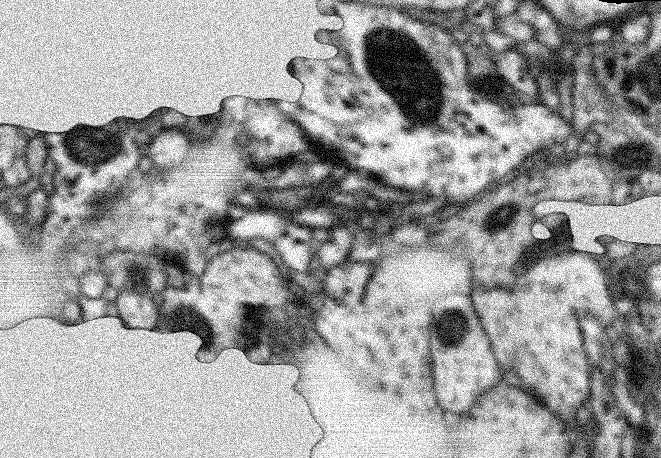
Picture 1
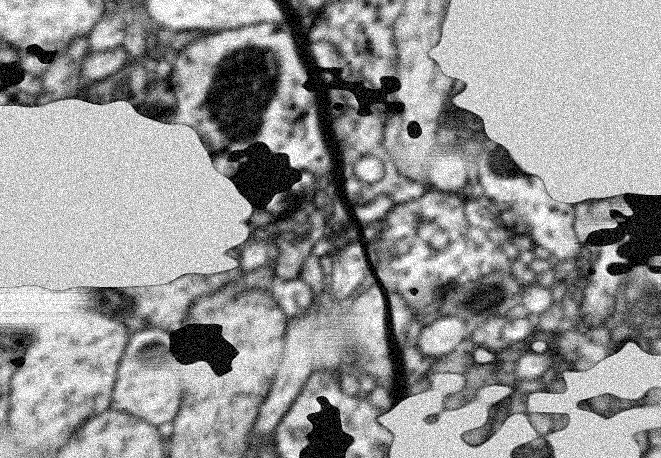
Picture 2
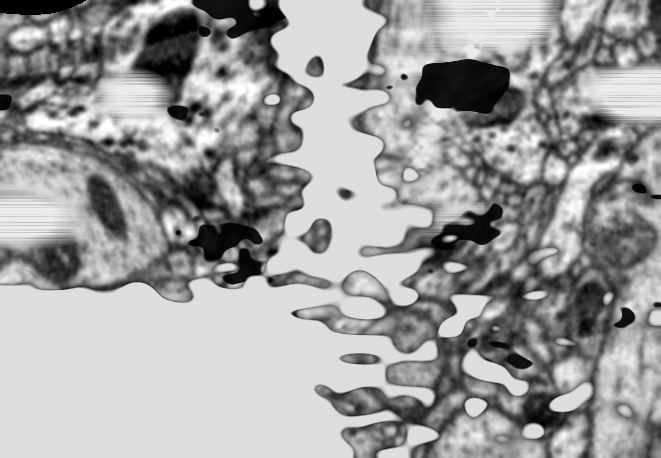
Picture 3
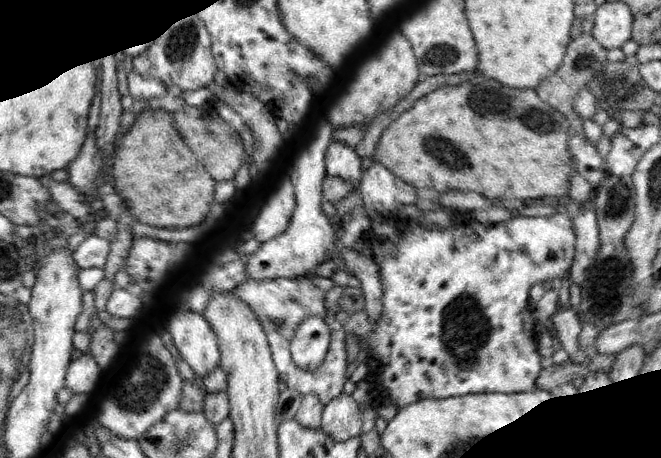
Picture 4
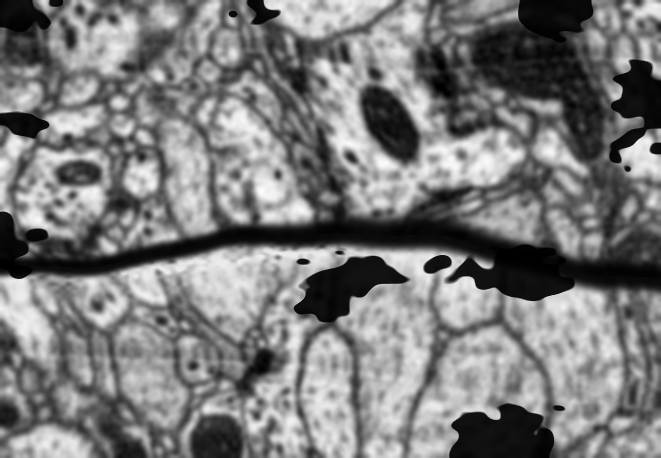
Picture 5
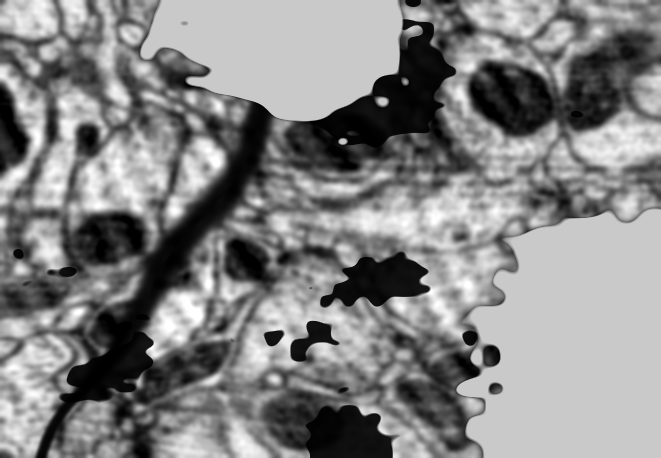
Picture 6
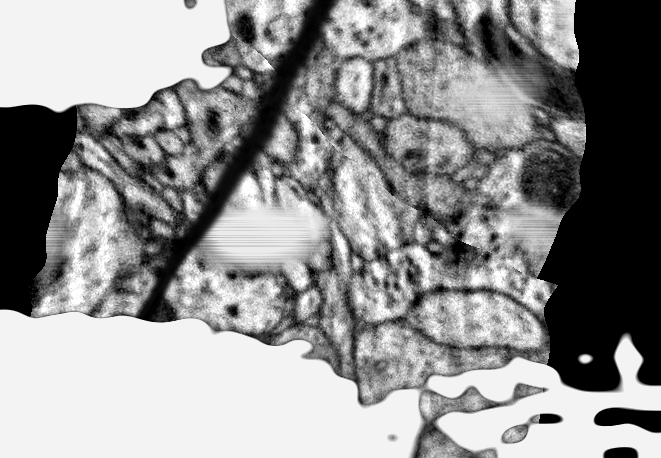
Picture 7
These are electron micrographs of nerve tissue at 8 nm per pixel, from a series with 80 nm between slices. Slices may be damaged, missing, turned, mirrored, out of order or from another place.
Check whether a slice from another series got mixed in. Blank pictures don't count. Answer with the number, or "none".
6

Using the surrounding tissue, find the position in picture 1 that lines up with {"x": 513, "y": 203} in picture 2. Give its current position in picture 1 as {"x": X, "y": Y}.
{"x": 103, "y": 192}

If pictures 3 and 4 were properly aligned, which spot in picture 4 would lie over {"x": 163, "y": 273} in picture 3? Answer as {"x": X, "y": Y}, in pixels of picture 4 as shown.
{"x": 378, "y": 129}

